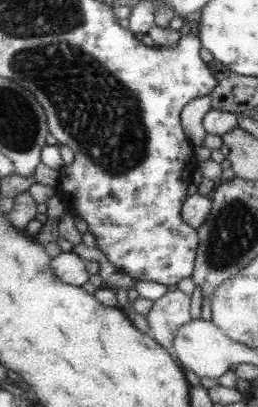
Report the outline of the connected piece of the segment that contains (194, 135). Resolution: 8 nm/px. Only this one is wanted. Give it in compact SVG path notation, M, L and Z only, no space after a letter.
M204 95L204 97L197 97L188 101L180 110L181 127L184 127L184 133L190 139L190 143L194 143L194 149L201 146L206 135L201 121L206 111L210 108L210 97L209 95Z

